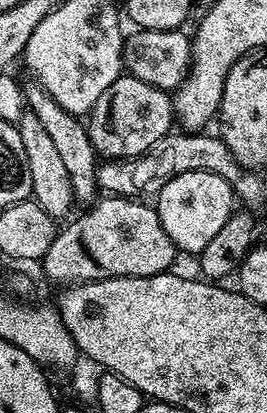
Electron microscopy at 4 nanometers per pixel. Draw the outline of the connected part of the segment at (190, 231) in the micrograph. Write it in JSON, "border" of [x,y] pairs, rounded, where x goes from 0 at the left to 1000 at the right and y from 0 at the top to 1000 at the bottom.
{"border":[[[772,414],[730,419],[670,419],[625,448],[610,448],[581,475],[588,523],[625,554],[625,574],[659,593],[667,610],[745,613],[775,603],[775,593],[805,576],[805,564],[850,545],[850,535],[880,518],[880,467],[835,429]]]}

